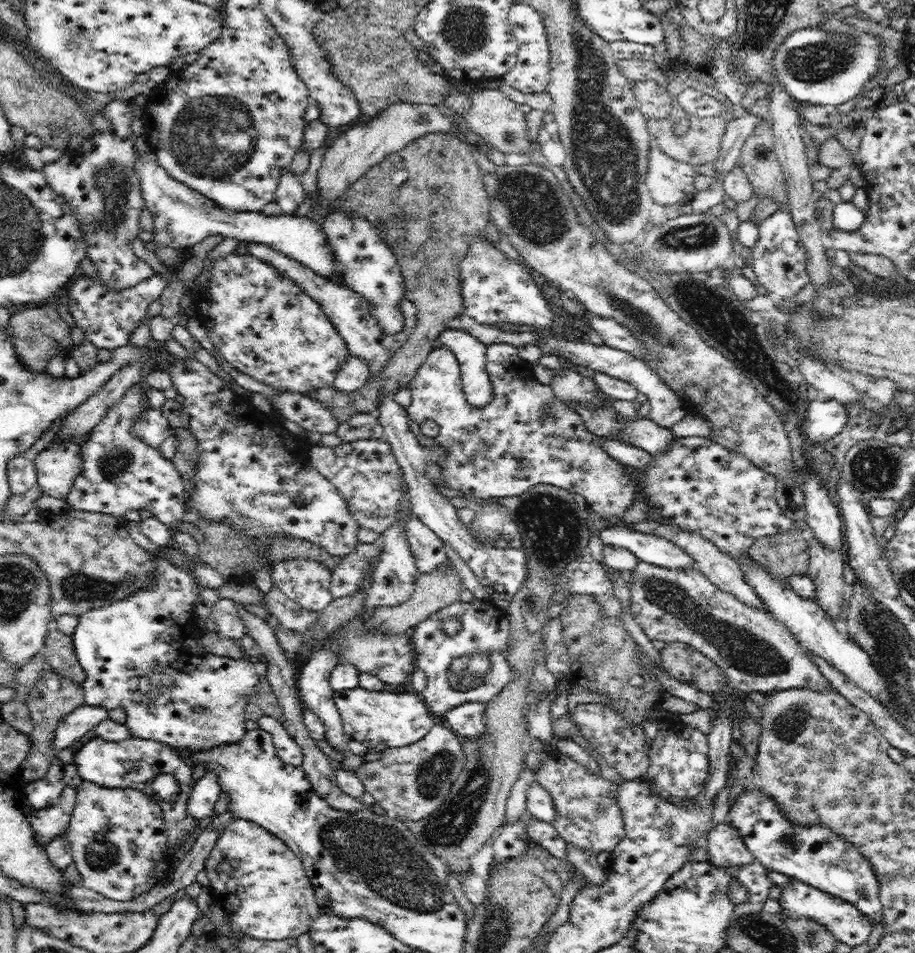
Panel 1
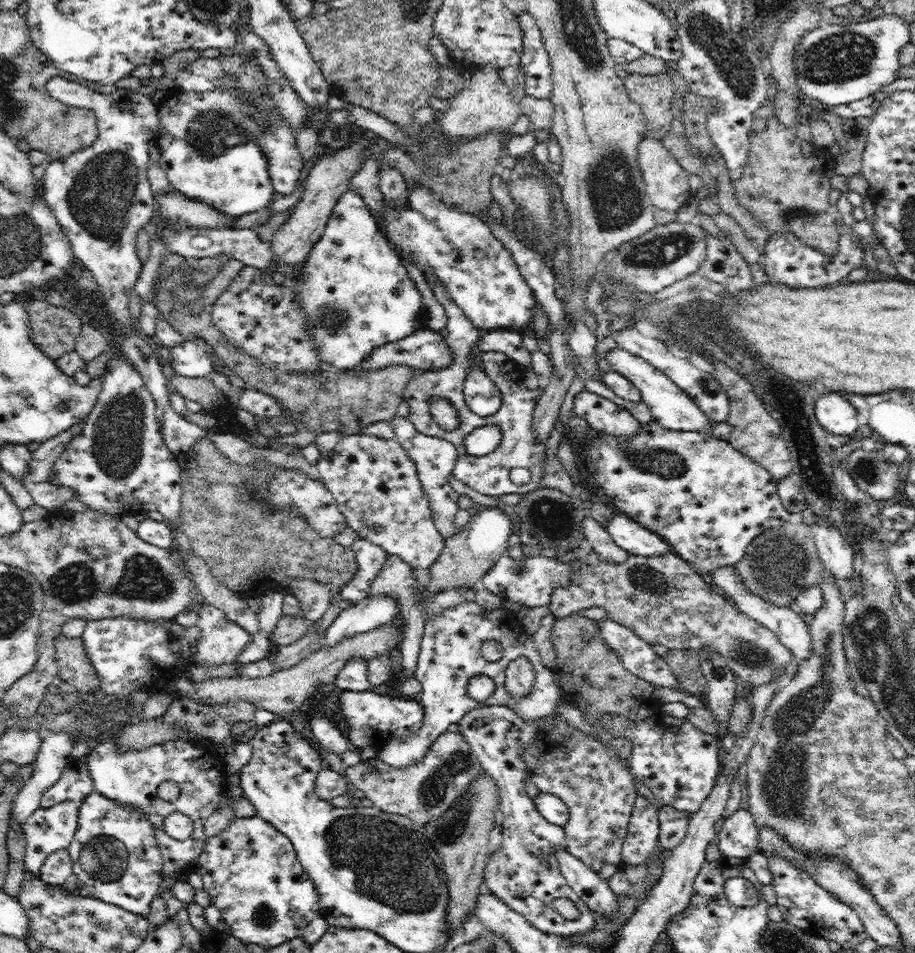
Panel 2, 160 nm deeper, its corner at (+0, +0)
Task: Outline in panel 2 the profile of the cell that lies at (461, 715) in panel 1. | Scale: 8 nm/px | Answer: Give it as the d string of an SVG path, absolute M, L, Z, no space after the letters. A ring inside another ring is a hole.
M492 705L474 708L464 714L454 726L468 741L471 752L477 756L483 772L490 774L500 791L500 815L502 840L500 846L490 852L484 870L484 886L512 910L521 914L532 926L545 933L563 935L578 934L594 928L594 915L567 884L556 859L556 848L567 850L567 840L562 826L544 819L536 809L534 800L526 794L525 783L530 777L526 763L522 761L524 745L538 736L536 721L526 722L514 709ZM556 900L572 901L578 909L578 918L564 918L556 909Z

